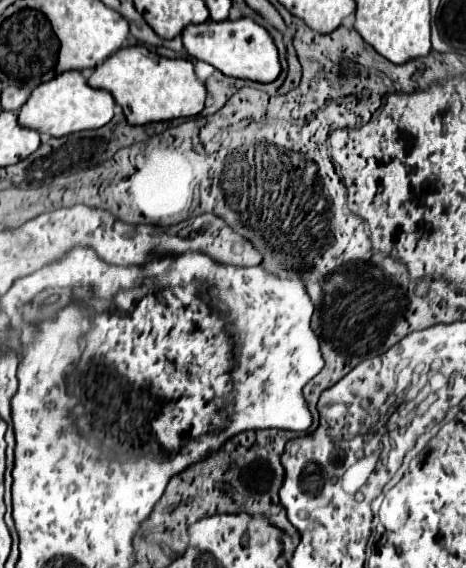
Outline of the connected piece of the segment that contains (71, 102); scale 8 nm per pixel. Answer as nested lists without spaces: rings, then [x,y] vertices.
[[[67,71],[51,79],[49,83],[35,87],[31,97],[21,107],[17,119],[21,127],[35,129],[39,133],[49,133],[51,137],[63,137],[67,133],[103,127],[105,123],[111,121],[113,109],[115,109],[115,101],[111,93],[89,87],[79,71]]]

